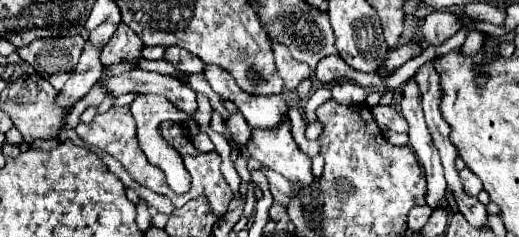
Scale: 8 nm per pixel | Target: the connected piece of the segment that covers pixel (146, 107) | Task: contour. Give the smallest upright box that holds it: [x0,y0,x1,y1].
[131,94,189,194]

